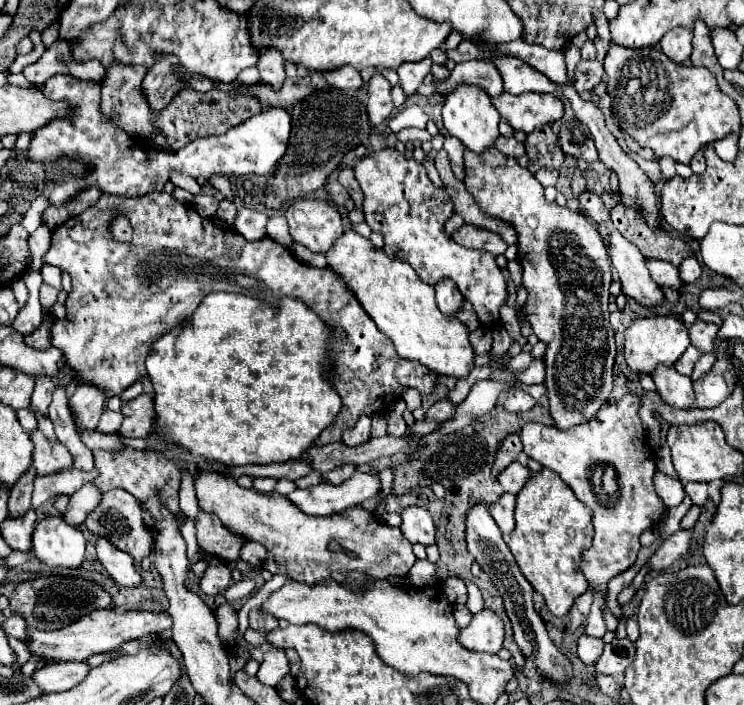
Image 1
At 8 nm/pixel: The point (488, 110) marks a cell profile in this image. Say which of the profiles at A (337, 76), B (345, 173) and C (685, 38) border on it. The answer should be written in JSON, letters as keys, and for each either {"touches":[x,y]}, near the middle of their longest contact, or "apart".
{"A":"apart","B":"apart","C":"apart"}

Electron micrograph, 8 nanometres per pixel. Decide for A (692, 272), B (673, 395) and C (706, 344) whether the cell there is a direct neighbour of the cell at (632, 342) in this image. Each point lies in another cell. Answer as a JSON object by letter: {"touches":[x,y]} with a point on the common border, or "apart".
{"A":"apart","B":{"touches":[661,364]},"C":{"touches":[689,336]}}

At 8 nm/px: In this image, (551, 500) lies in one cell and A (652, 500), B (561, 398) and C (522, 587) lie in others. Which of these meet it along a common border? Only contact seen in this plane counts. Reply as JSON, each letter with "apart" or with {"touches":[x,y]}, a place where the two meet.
{"A":{"touches":[591,519]},"B":"apart","C":{"touches":[517,564]}}

